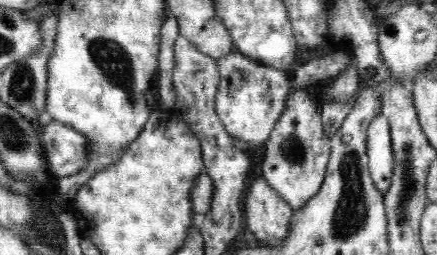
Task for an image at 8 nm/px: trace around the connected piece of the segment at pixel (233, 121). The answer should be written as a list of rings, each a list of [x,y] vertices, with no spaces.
[[[237,50],[216,60],[220,81],[215,91],[215,108],[229,135],[250,143],[249,151],[267,142],[279,117],[285,110],[289,94],[290,77],[287,72],[259,64]]]

